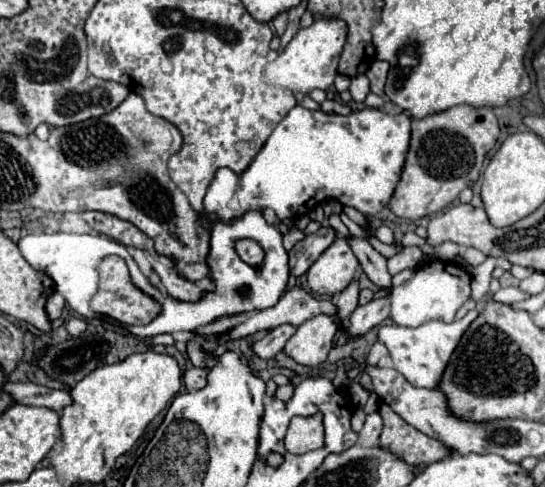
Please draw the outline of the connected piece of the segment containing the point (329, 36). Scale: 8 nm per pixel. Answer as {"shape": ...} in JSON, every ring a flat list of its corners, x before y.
{"shape":[[318,19,308,29,300,29,292,41,286,45,282,53,264,67,262,81,266,85,284,87,292,93,304,93,308,95,314,89,328,89,334,83,338,59,342,53,342,47,346,43,346,23,340,19]]}

